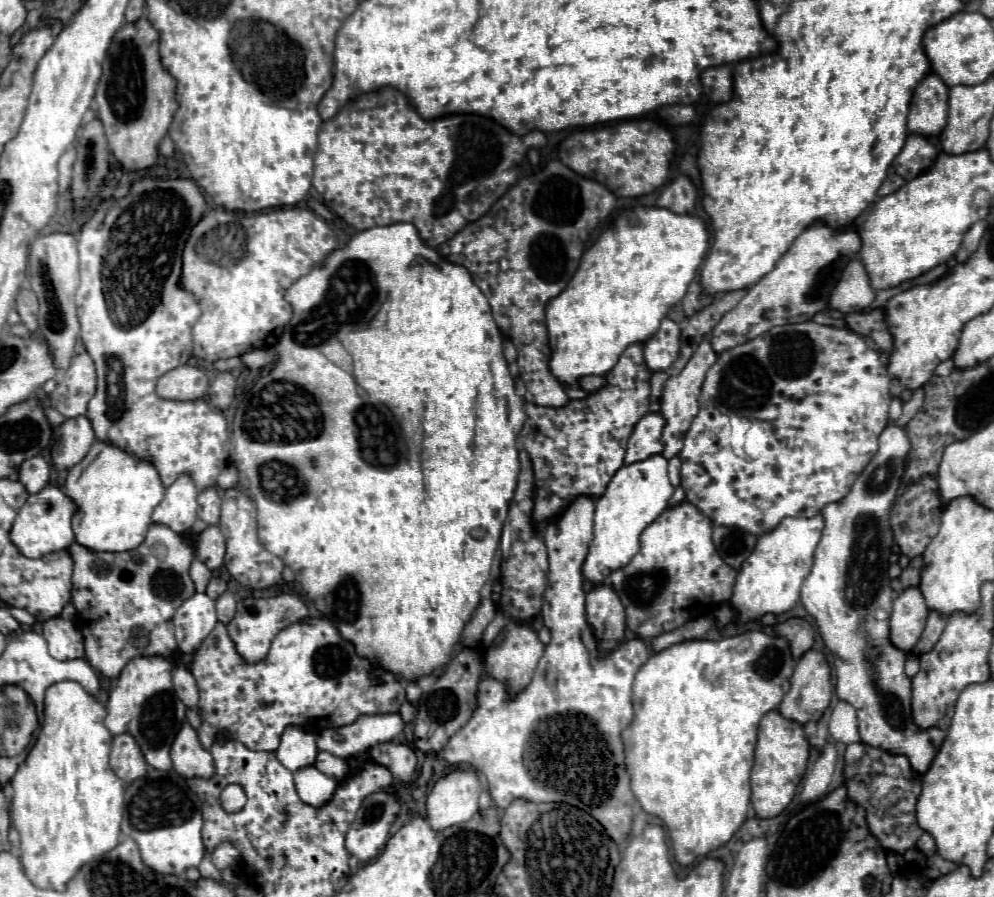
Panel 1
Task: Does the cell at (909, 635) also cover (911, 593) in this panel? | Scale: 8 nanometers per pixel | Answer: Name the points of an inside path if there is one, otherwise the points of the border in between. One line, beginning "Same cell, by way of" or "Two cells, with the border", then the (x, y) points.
Same cell, by way of (904, 633), (911, 618)

